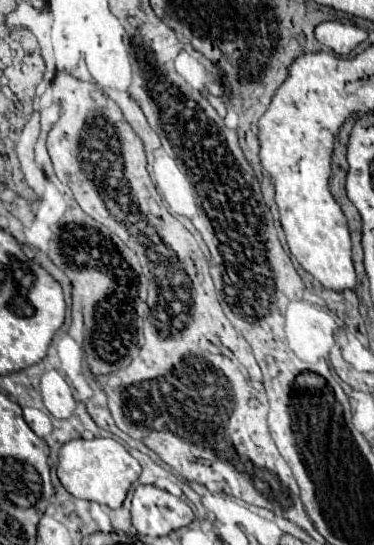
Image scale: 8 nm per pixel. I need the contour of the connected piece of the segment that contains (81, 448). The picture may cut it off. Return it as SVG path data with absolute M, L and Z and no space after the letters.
M74 439L62 445L58 457L58 479L64 489L86 501L104 503L112 509L118 509L126 499L128 489L140 477L140 463L114 439Z

